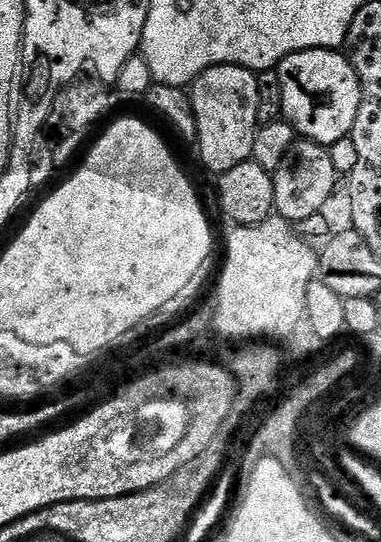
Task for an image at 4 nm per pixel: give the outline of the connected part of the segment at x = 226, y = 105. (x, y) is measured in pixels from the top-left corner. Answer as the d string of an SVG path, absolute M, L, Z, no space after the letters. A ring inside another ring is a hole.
M214 64L206 68L189 86L195 115L195 135L199 156L214 174L245 164L253 154L253 138L261 123L259 118L259 77L236 64Z

